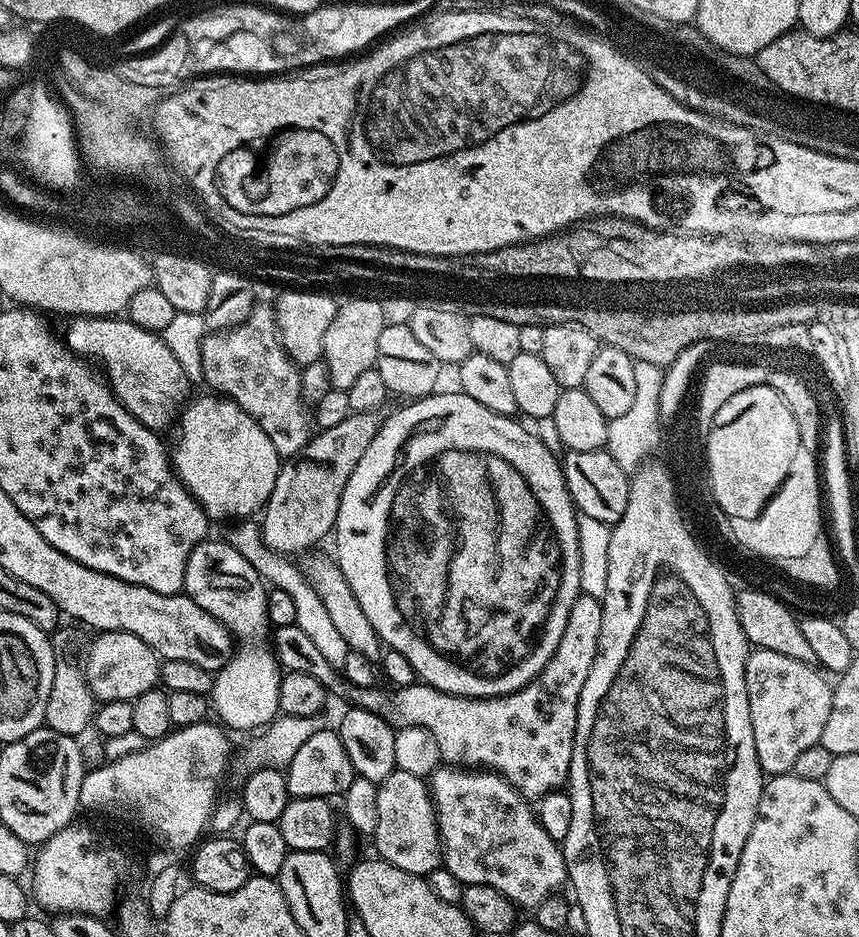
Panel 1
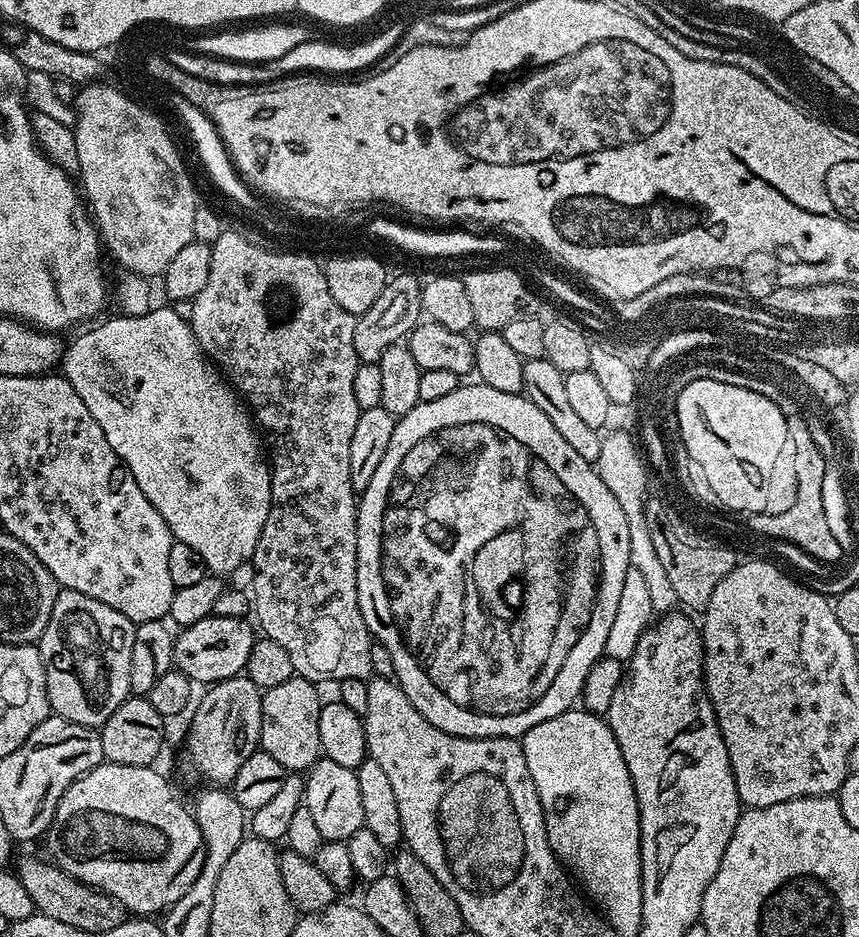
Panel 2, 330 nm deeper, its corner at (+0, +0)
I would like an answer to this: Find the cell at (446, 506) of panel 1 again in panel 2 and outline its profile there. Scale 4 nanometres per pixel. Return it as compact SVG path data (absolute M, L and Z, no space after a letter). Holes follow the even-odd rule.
M479 382L467 384L456 388L450 394L445 394L443 398L434 398L434 402L421 400L414 406L414 410L410 410L410 414L397 419L394 434L390 438L390 446L386 446L386 454L382 454L382 462L378 462L378 470L374 470L374 478L370 478L370 486L366 486L366 490L359 493L356 510L358 606L362 612L362 618L365 619L365 624L371 632L371 639L375 643L386 646L386 650L390 650L396 671L396 683L400 685L406 698L410 698L414 710L418 710L418 714L422 714L422 718L426 718L426 722L438 726L438 730L446 730L446 734L455 736L520 738L534 726L538 726L538 722L546 722L573 707L581 699L586 674L590 672L594 662L598 662L604 655L610 625L614 622L614 614L618 614L618 597L622 595L622 578L626 578L626 570L630 567L630 526L626 526L626 514L622 514L622 506L618 506L618 498L614 498L614 494L610 494L610 490L606 490L606 482L602 482L599 472L590 463L589 457L574 450L574 446L570 446L570 442L566 442L562 438L562 434L558 434L554 430L554 422L550 422L550 418L546 418L546 414L542 414L542 410L538 410L538 406L534 406L534 402L530 402L528 397L520 392L494 390ZM452 586L478 586L480 598L482 598L482 610L480 612L428 612L428 608L426 608L428 596L434 596L434 588L444 588L444 594L448 594L448 590Z

